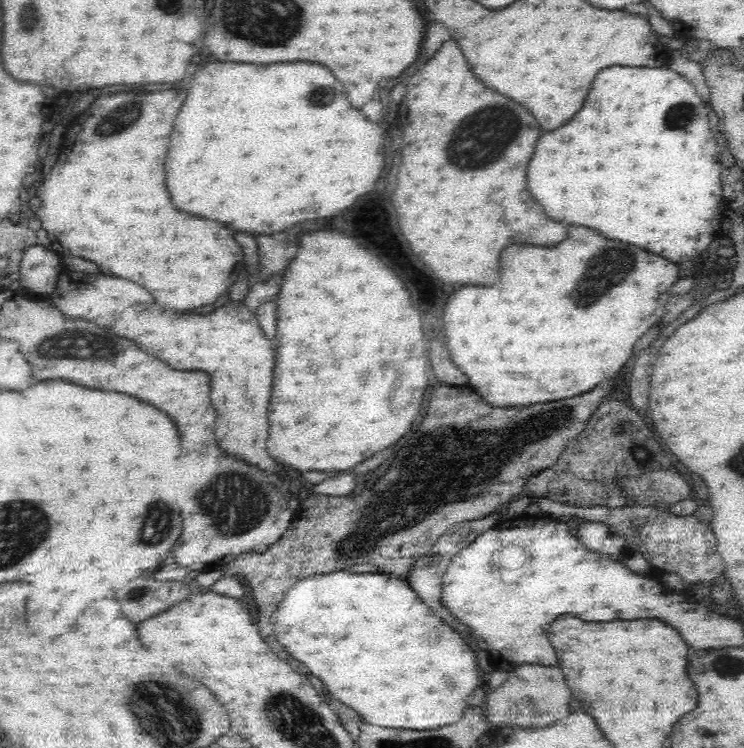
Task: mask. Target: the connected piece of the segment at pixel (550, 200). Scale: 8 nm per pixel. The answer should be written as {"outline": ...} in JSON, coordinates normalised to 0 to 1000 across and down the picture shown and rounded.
{"outline":[[[820,88],[815,94],[806,94],[798,110],[793,112],[790,128],[777,147],[777,152],[758,166],[750,174],[742,174],[731,179],[720,195],[718,195],[718,209],[707,225],[707,251],[718,262],[723,273],[728,273],[731,283],[761,299],[780,299],[804,307],[809,316],[823,318],[823,321],[836,321],[847,324],[858,332],[868,332],[879,340],[890,340],[892,345],[901,345],[903,350],[919,350],[925,345],[933,345],[946,334],[962,316],[969,316],[969,299],[972,295],[972,282],[978,277],[972,265],[972,246],[969,233],[972,222],[966,214],[966,195],[958,183],[958,175],[952,164],[950,140],[942,134],[937,120],[922,108],[915,99],[906,96],[902,91],[884,88],[876,91],[847,91],[847,88]]]}

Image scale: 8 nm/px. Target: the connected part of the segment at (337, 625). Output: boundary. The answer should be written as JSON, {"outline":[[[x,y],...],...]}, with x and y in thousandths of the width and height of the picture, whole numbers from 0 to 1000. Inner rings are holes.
{"outline":[[[468,765],[422,767],[397,778],[382,793],[380,801],[374,806],[368,821],[363,825],[363,832],[379,866],[390,877],[395,877],[401,885],[406,885],[425,906],[430,906],[449,933],[454,933],[465,944],[476,947],[487,957],[489,968],[554,977],[581,976],[591,973],[591,971],[610,968],[610,965],[616,965],[616,960],[621,960],[621,955],[626,949],[629,930],[634,928],[637,920],[642,920],[645,906],[642,906],[642,896],[640,896],[640,877],[632,869],[632,864],[602,834],[597,834],[597,829],[586,826],[578,818],[578,813],[573,813],[565,802],[566,799],[559,797],[556,787],[547,777],[522,773],[519,767],[468,767]]]}

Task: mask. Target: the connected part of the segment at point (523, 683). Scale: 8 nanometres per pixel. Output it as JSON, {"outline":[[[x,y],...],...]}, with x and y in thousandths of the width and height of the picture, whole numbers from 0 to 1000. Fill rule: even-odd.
{"outline":[[[702,888],[683,900],[677,914],[661,921],[651,930],[652,963],[660,977],[675,973],[734,973],[742,965],[761,960],[766,955],[769,928],[758,914],[758,904],[750,893],[728,893],[720,888]]]}

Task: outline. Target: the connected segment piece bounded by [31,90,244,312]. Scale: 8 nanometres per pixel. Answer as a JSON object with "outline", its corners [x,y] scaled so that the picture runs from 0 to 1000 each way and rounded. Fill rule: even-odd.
{"outline":[[[226,120],[196,128],[140,128],[124,136],[124,142],[118,144],[121,152],[116,158],[105,158],[86,179],[83,201],[70,230],[54,241],[51,265],[56,275],[48,286],[43,283],[42,289],[51,289],[55,305],[67,320],[67,333],[77,341],[86,340],[121,348],[132,356],[137,366],[180,374],[196,388],[202,388],[202,393],[212,390],[207,401],[220,414],[258,417],[269,409],[288,406],[315,377],[319,377],[321,366],[327,362],[328,345],[309,307],[304,307],[293,297],[274,297],[234,281],[228,265],[223,262],[220,214],[228,198],[231,168],[247,131],[250,123]],[[145,152],[152,154],[153,162],[138,163],[132,168],[137,160],[145,158]]]}

